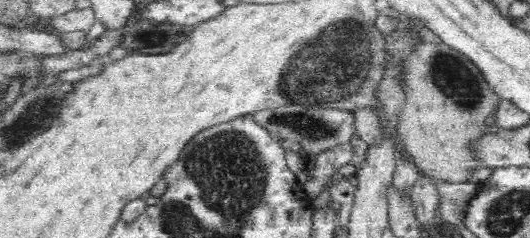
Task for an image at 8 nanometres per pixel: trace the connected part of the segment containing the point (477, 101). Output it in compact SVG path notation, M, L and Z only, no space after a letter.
M445 43L417 44L415 52L405 62L403 78L407 102L403 106L403 116L399 118L397 137L404 143L405 151L418 168L434 180L449 184L468 183L477 168L484 165L476 154L476 147L489 132L487 118L499 108L501 95L489 85L483 71L469 57Z

